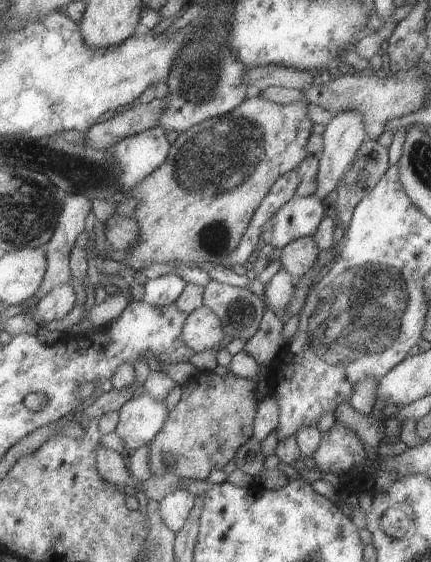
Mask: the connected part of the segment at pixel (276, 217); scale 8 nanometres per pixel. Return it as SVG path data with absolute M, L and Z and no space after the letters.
M314 195L288 199L274 215L260 227L260 239L264 245L282 249L287 243L300 237L314 235L318 223L324 217L322 202Z

